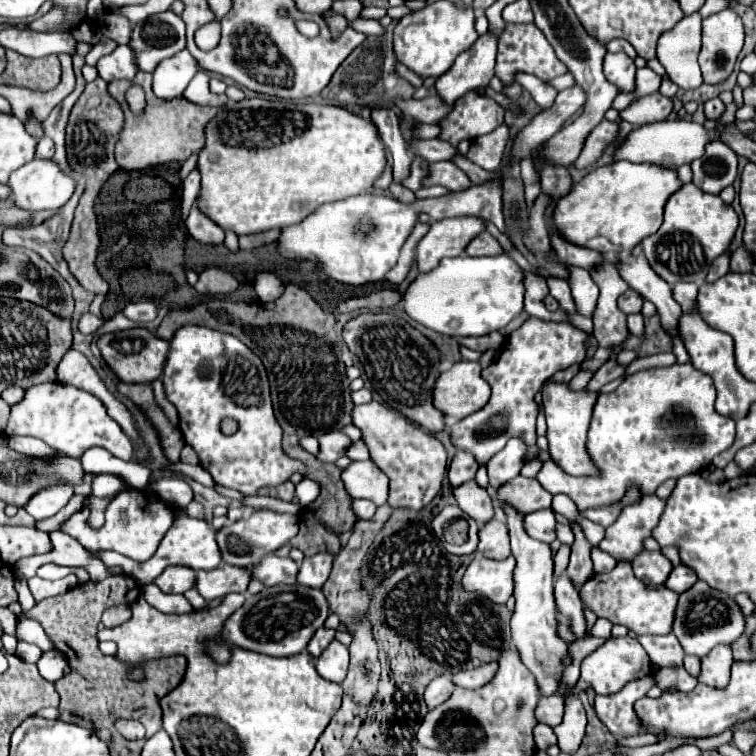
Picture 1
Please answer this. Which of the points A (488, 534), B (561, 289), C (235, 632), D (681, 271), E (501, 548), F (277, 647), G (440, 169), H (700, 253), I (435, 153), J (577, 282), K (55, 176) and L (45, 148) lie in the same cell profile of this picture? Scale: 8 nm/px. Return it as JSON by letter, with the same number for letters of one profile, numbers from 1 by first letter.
{"A":1,"B":2,"C":3,"D":4,"E":1,"F":3,"G":5,"H":4,"I":6,"J":7,"K":8,"L":9}

